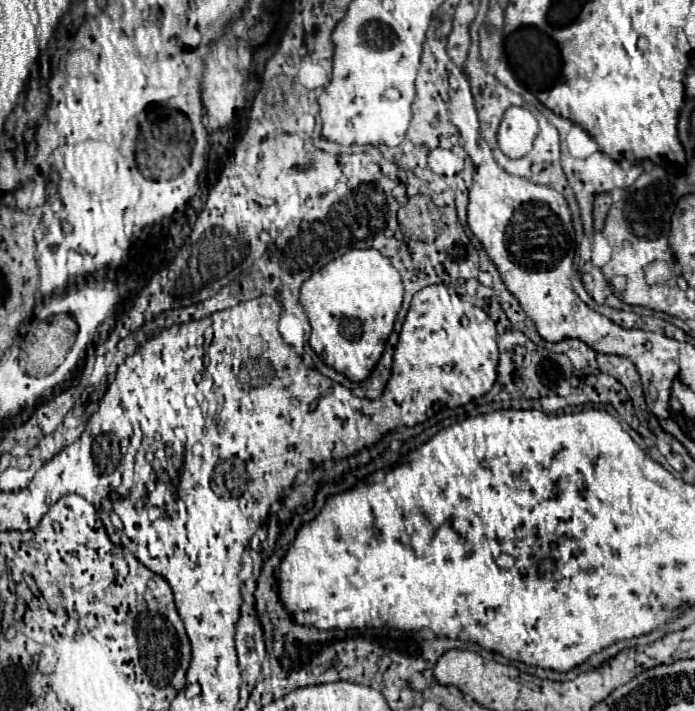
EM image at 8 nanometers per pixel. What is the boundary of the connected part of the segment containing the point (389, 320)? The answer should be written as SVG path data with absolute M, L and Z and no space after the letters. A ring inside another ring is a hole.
M349 250L341 258L329 262L301 286L301 306L311 324L309 344L315 354L351 382L369 378L387 338L393 332L393 322L401 310L403 282L401 274L377 250Z

